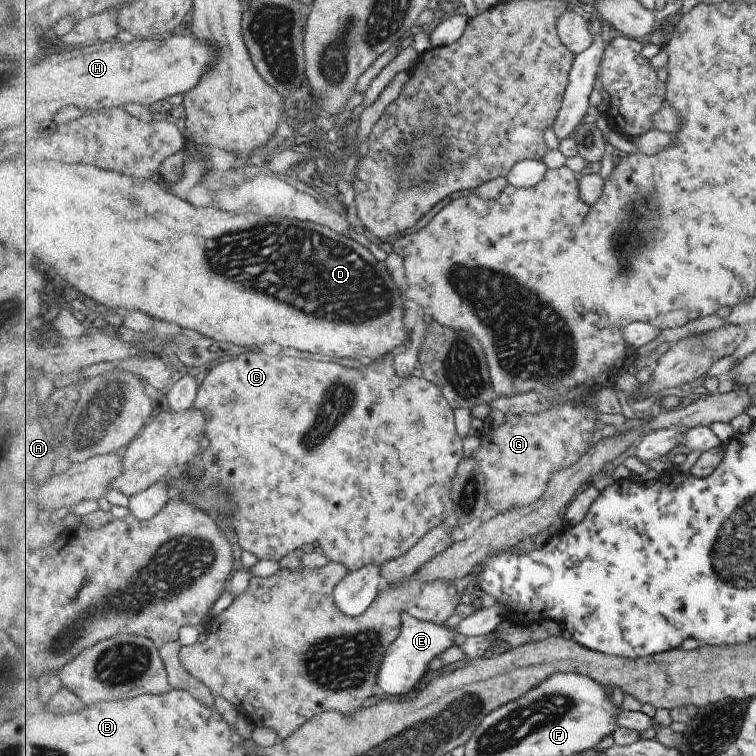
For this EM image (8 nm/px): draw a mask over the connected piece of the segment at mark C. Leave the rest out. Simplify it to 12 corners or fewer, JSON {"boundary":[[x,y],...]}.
{"boundary":[[268,356],[206,374],[237,547],[350,572],[452,519],[438,384]]}

